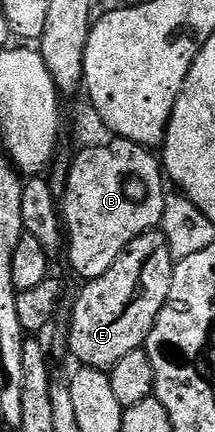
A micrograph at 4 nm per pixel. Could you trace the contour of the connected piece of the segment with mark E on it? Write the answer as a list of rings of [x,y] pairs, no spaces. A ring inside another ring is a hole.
[[[152,231],[133,239],[105,275],[86,282],[75,297],[71,326],[67,329],[67,345],[78,364],[110,371],[129,351],[144,348],[161,307],[165,307],[165,299],[169,299],[174,270],[167,240],[162,232]]]

